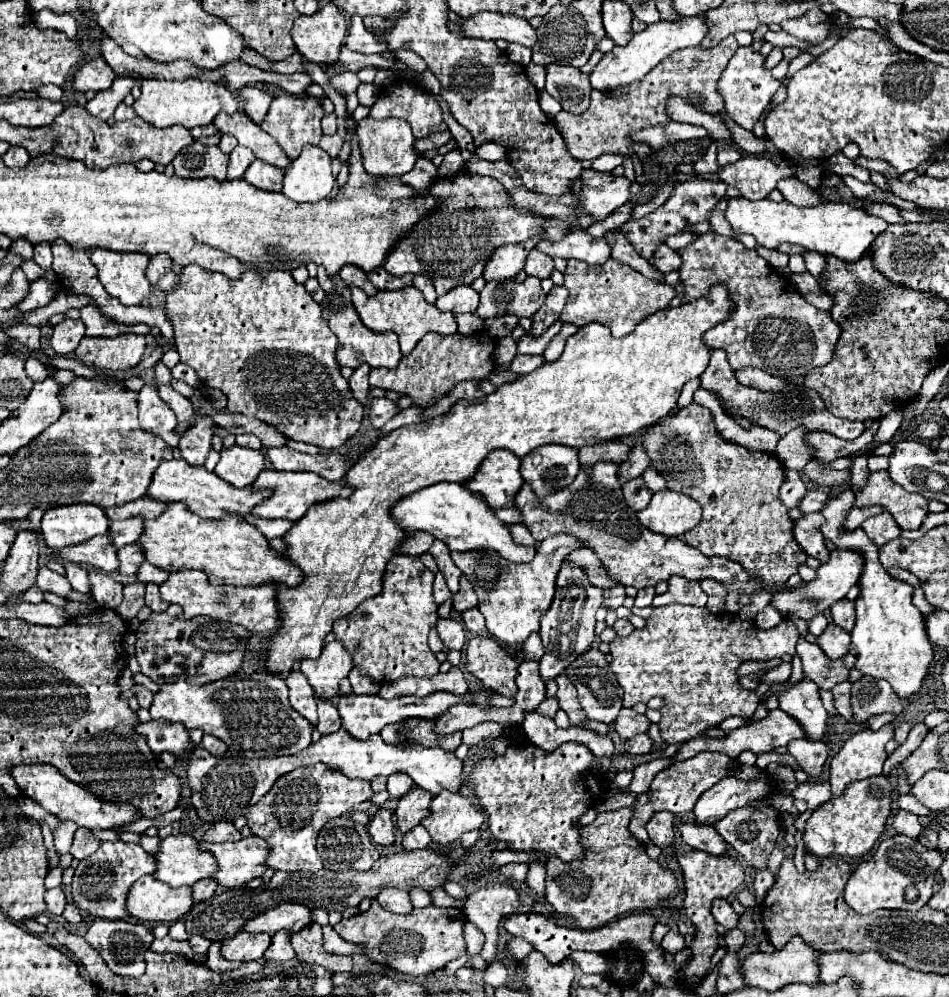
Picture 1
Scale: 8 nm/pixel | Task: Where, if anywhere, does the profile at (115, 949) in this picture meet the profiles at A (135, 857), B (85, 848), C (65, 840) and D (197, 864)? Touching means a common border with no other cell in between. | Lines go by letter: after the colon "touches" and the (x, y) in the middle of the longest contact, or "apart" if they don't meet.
A: touches (109, 919)
B: apart
C: apart
D: apart

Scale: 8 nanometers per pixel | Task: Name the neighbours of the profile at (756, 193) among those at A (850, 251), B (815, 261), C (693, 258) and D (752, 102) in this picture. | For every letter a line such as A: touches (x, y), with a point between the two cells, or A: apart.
A: touches (753, 200)
B: apart
C: apart
D: apart

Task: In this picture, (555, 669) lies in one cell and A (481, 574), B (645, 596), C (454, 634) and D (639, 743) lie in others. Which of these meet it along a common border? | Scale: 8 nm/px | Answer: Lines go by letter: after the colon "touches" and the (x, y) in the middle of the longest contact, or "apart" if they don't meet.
A: touches (553, 595)
B: apart
C: apart
D: apart

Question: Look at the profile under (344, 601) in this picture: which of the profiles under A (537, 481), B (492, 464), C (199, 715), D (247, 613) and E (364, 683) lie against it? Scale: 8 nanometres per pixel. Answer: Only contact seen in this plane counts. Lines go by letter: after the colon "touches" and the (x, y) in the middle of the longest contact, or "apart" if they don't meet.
A: touches (550, 443)
B: touches (487, 455)
C: touches (275, 674)
D: touches (278, 612)
E: apart

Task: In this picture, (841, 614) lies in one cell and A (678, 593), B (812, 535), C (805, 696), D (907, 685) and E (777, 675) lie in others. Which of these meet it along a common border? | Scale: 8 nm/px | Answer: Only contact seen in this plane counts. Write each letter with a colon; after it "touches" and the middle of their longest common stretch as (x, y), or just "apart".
A: apart
B: apart
C: apart
D: touches (854, 616)
E: apart

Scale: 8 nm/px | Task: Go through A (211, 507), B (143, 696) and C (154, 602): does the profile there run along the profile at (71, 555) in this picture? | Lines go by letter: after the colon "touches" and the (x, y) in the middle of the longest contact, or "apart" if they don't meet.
A: apart
B: apart
C: apart

